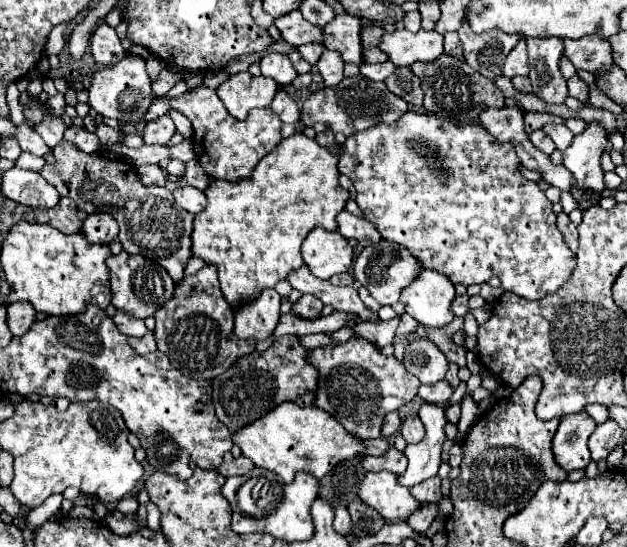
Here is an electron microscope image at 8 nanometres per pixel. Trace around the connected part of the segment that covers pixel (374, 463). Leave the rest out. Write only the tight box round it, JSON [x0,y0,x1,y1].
[361,445,407,475]

